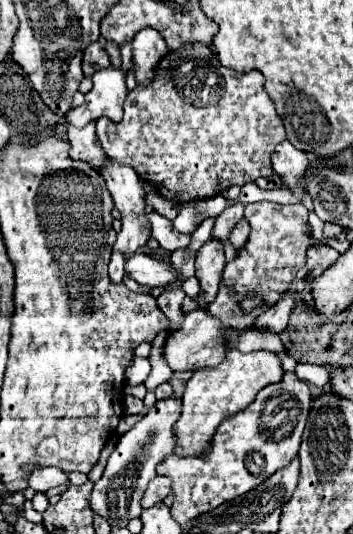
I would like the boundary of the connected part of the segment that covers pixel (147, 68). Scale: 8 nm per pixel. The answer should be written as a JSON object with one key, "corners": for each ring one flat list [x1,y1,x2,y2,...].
{"corners":[[145,28,137,32,137,36,133,38,133,70,137,84,145,86,149,84,149,80,153,80,153,72,167,52,169,50,165,46,165,40,157,30]]}

